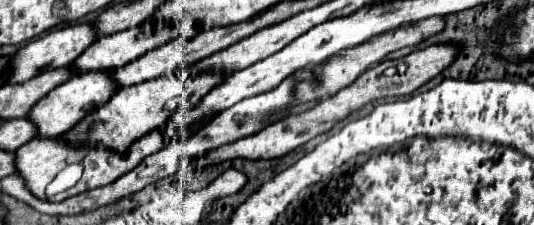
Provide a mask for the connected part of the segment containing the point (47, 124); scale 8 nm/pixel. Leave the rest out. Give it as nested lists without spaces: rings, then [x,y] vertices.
[[[96,72],[96,74],[82,74],[82,76],[72,76],[64,84],[56,86],[48,96],[40,98],[40,102],[34,104],[34,108],[28,112],[28,118],[36,124],[36,138],[56,138],[64,134],[64,130],[70,130],[96,106],[104,104],[116,90],[118,86],[110,78],[112,72]]]

